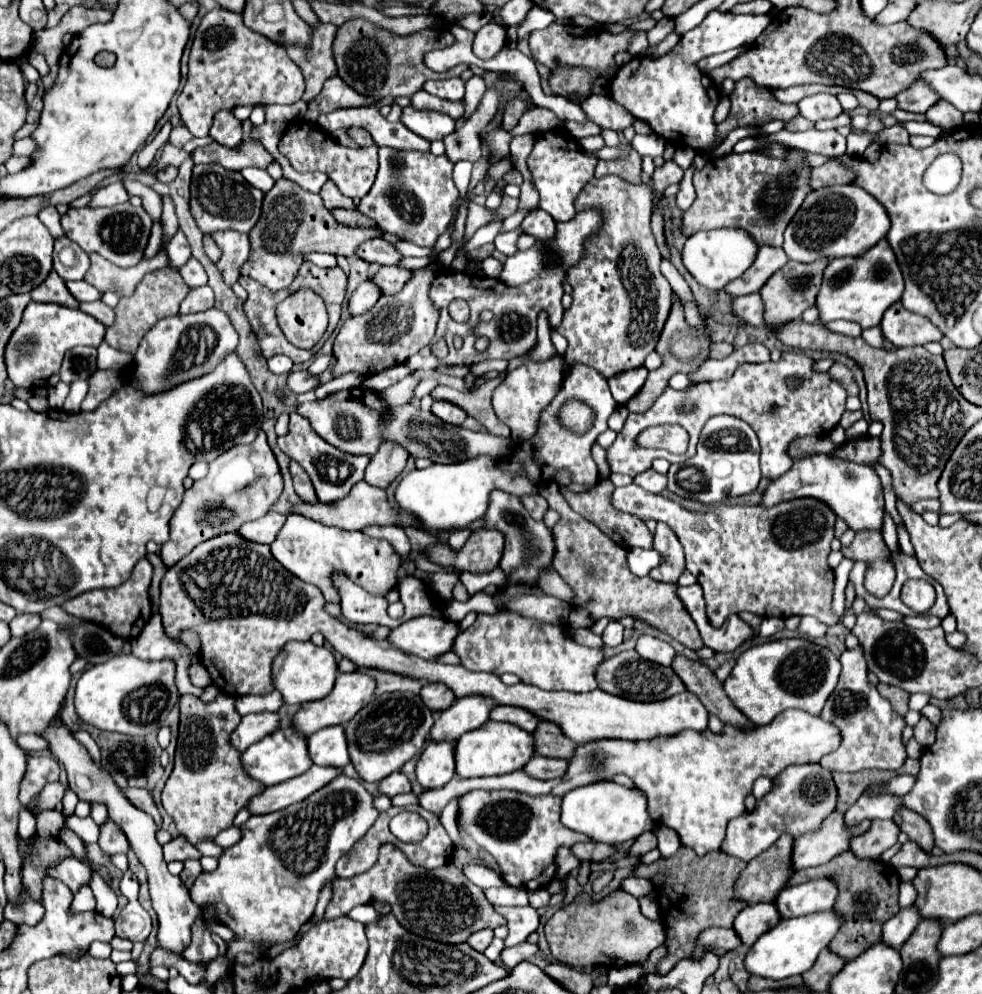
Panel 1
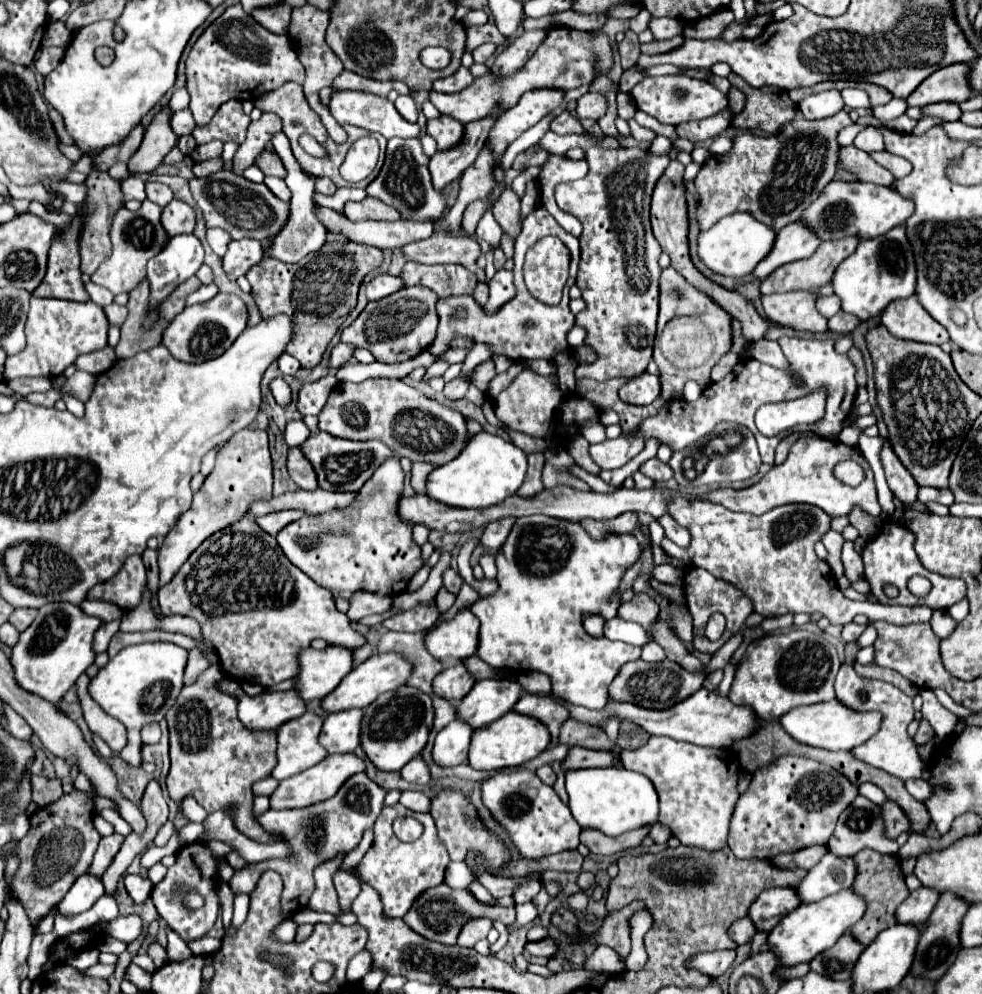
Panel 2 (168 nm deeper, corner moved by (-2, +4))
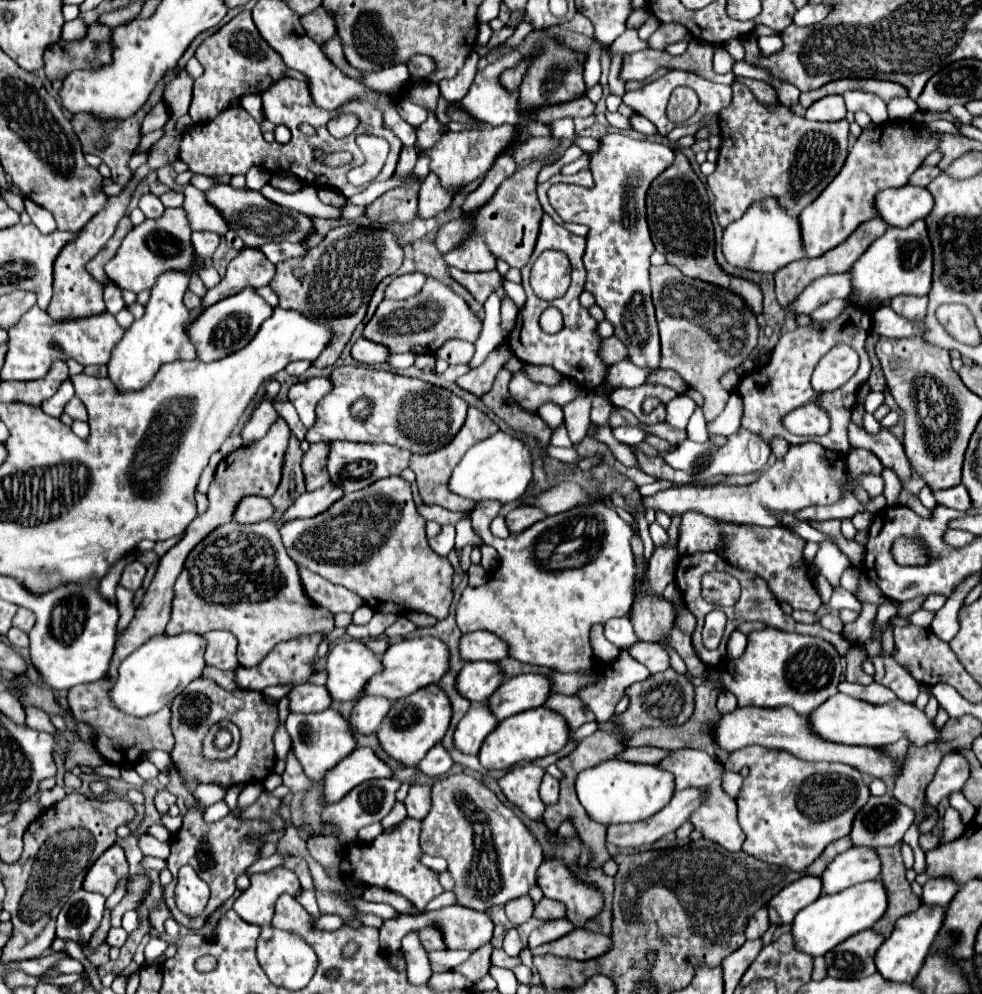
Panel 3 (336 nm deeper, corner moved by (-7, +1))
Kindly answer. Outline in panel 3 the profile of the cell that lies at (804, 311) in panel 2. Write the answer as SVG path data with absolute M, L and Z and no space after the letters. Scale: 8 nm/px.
M838 273L838 275L824 275L812 285L804 289L800 299L792 305L792 315L810 315L818 305L830 301L830 299L846 299L852 293L852 277L850 273Z

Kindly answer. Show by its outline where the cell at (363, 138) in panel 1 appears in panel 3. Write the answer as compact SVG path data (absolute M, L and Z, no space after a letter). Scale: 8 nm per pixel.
M318 7L316 11L304 15L300 21L302 21L304 31L306 31L312 39L316 39L318 45L322 45L326 39L330 39L330 37L336 35L336 21L326 15L324 7Z

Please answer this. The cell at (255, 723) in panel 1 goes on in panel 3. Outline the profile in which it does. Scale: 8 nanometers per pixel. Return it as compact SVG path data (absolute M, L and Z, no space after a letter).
M312 683L296 685L288 697L290 697L292 713L316 713L316 711L324 711L332 705L332 697L330 697L328 689L312 685Z

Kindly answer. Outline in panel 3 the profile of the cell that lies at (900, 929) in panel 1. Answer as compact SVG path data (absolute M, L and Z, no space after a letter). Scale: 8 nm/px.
M940 877L940 879L930 879L924 885L922 893L922 903L924 905L942 905L948 907L948 903L954 899L956 891L962 885L956 883L952 877Z

